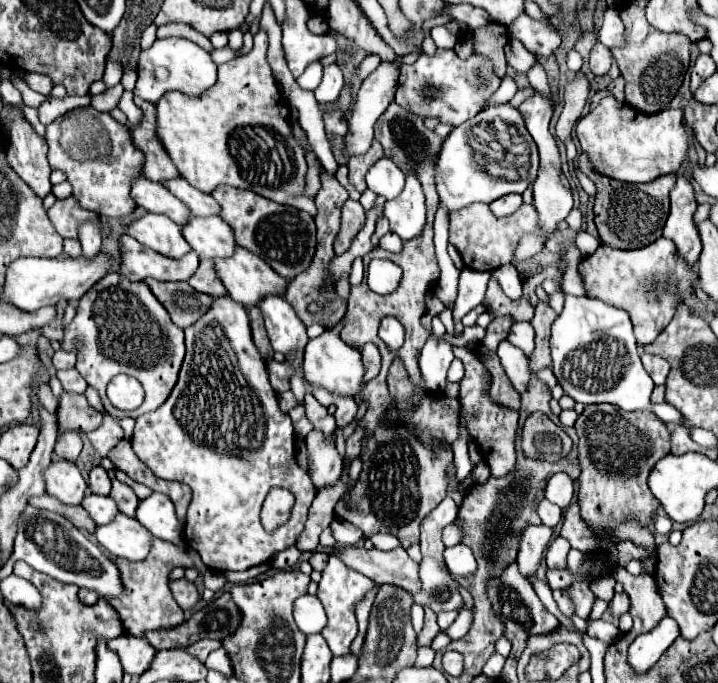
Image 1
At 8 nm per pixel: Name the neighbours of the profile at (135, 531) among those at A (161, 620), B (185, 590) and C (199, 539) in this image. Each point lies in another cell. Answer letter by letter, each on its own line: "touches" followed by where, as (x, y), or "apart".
A: touches (142, 558)
B: apart
C: apart

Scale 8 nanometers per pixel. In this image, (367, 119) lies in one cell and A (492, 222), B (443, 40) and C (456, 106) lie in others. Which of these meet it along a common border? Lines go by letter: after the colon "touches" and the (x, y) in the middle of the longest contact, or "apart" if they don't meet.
A: apart
B: apart
C: touches (397, 81)

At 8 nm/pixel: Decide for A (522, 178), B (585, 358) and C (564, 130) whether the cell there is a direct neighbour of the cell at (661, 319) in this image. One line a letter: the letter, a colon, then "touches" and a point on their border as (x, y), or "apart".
A: apart
B: touches (623, 310)
C: apart

